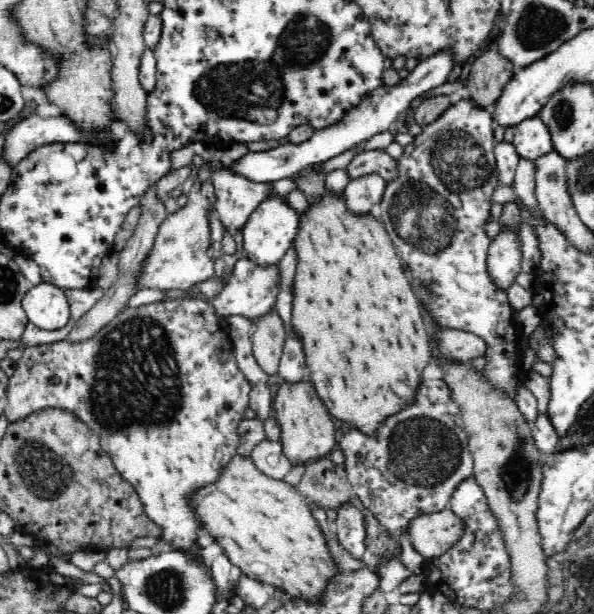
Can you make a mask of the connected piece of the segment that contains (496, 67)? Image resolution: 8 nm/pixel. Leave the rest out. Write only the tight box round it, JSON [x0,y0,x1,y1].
[467,45,515,109]

